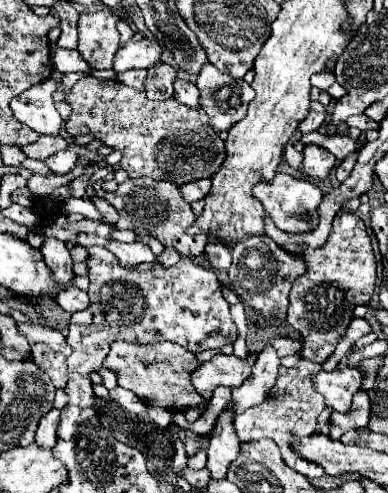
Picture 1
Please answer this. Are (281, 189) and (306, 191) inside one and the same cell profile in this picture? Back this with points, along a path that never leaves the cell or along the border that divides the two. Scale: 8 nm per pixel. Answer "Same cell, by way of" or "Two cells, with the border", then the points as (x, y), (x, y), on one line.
Same cell, by way of (297, 191)

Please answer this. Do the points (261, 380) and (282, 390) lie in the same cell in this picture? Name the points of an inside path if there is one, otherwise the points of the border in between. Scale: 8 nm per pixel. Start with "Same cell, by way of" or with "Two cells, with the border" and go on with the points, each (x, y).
Two cells, with the border (233, 419), (247, 412), (250, 408), (262, 404), (266, 399), (266, 394), (276, 383), (278, 370), (281, 367)

